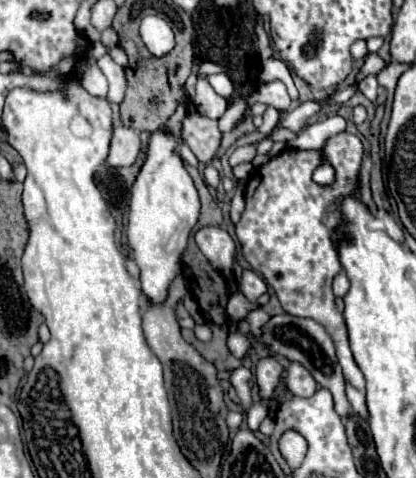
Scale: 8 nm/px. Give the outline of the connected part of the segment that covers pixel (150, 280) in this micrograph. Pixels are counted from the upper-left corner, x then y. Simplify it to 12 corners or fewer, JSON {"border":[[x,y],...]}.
{"border":[[167,126],[149,136],[127,240],[165,300],[201,200]]}

